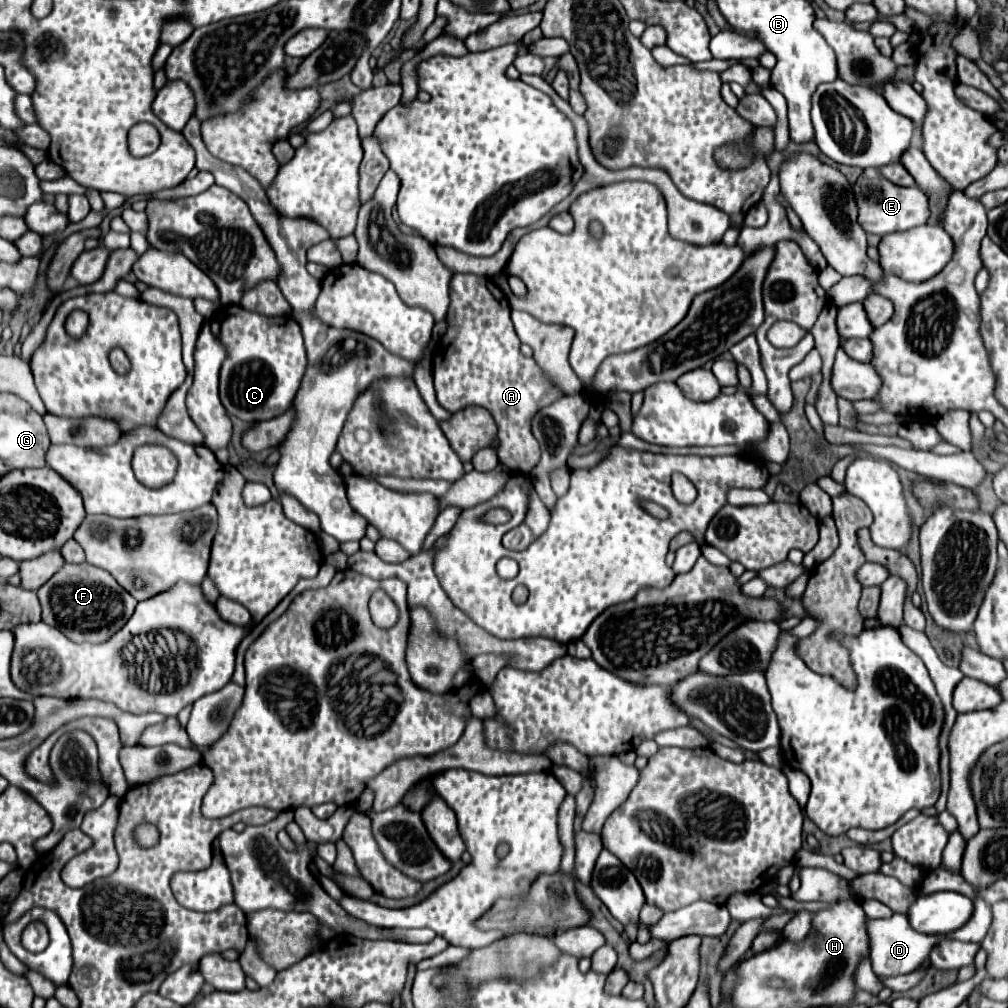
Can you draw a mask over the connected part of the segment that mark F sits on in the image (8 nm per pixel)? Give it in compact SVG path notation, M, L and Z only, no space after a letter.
M87 562L65 564L37 590L37 596L43 606L43 620L53 622L75 642L103 642L131 618L137 606L137 600L109 572Z

